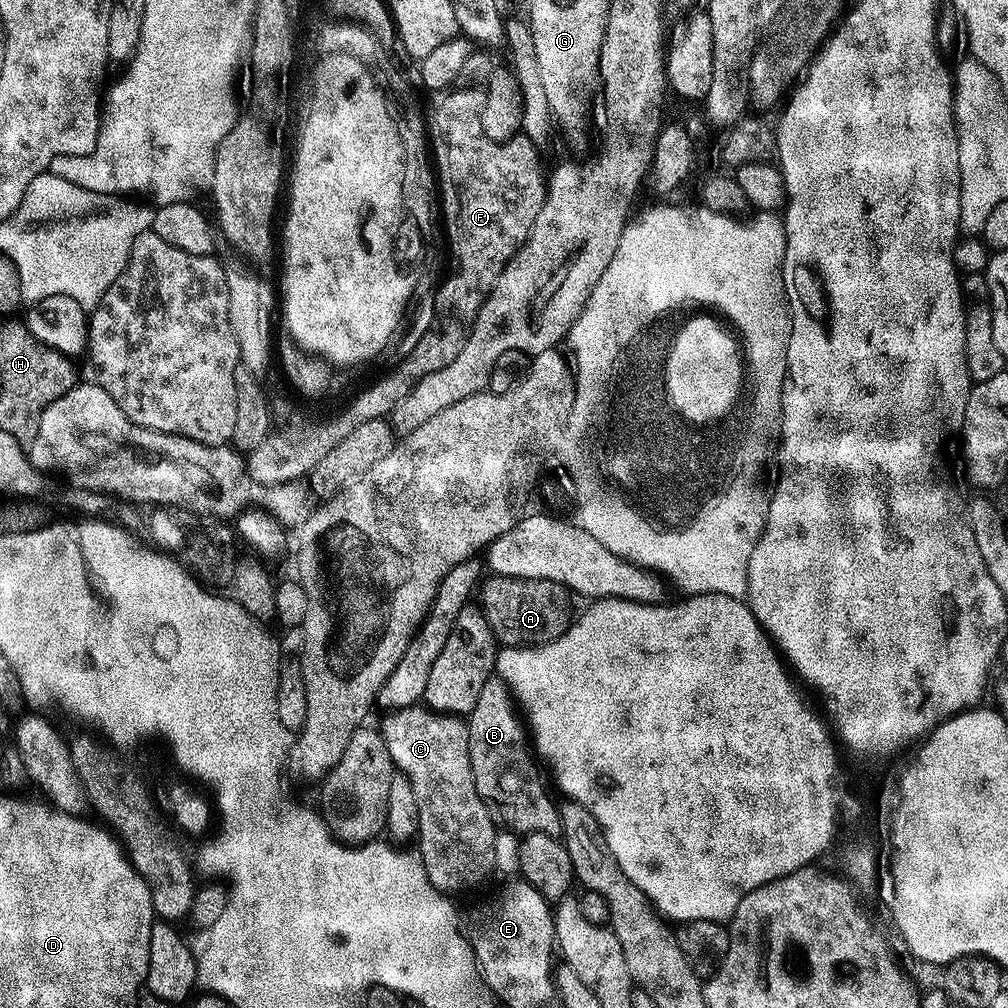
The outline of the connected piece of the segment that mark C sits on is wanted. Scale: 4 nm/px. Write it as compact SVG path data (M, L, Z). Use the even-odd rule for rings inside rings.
M422 706L403 708L385 717L382 735L386 750L390 750L390 758L397 769L410 778L410 786L414 786L414 798L418 801L418 851L426 866L426 878L430 878L432 885L445 894L460 892L463 888L482 883L494 872L494 838L498 828L474 786L467 725L461 719L446 714L437 718Z

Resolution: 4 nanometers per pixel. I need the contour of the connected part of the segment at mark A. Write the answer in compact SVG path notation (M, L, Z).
M489 575L479 585L479 596L478 611L484 616L488 628L501 645L512 650L534 648L557 640L570 623L566 590L561 584L549 580Z

